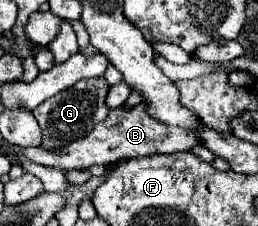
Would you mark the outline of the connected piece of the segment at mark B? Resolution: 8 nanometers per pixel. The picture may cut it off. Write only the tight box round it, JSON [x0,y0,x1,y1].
[21,104,197,170]

